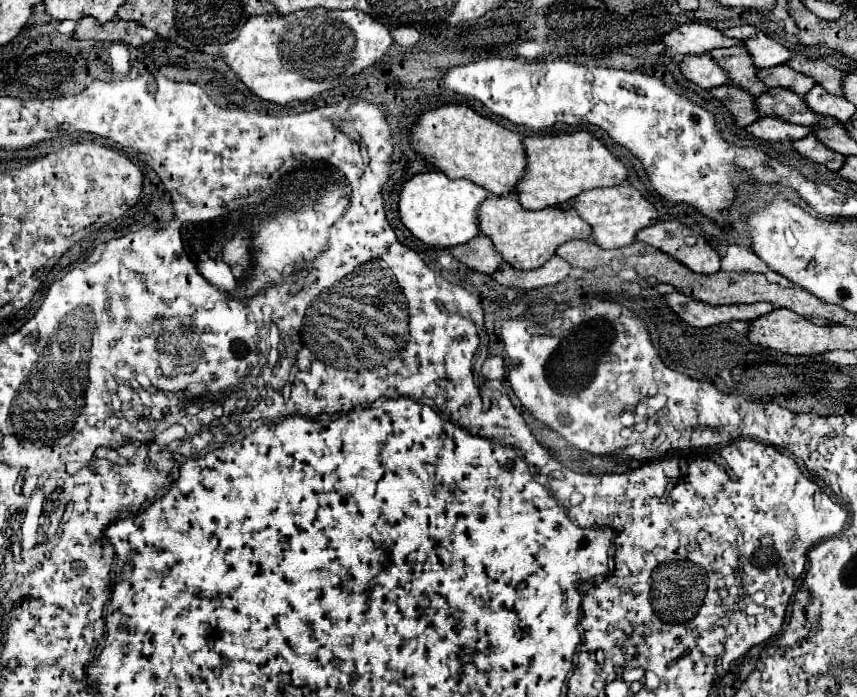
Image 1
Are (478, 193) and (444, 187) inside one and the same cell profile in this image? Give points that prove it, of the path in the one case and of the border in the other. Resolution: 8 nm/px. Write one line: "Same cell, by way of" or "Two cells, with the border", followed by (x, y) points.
Same cell, by way of (478, 197)

